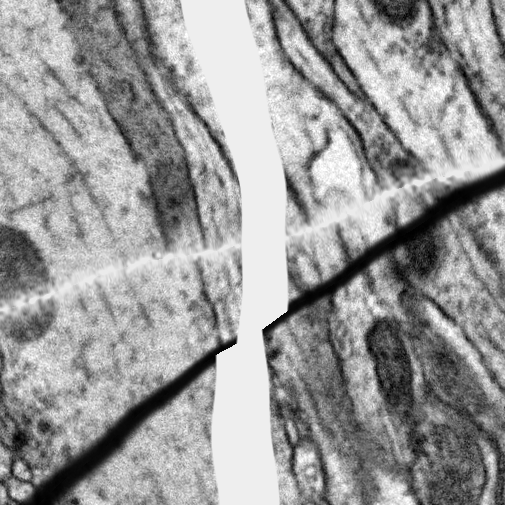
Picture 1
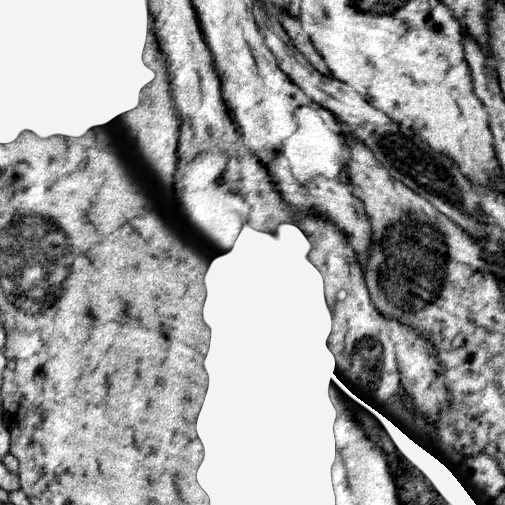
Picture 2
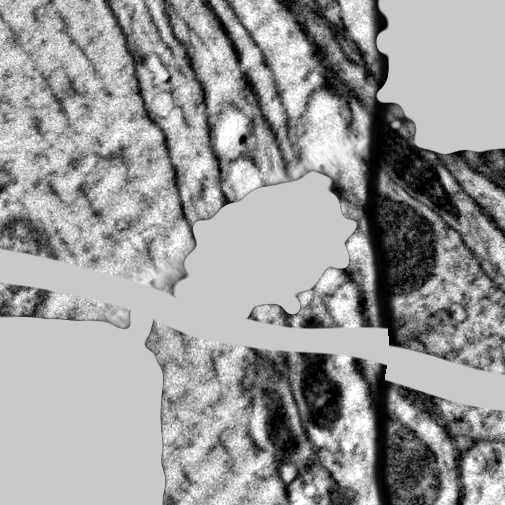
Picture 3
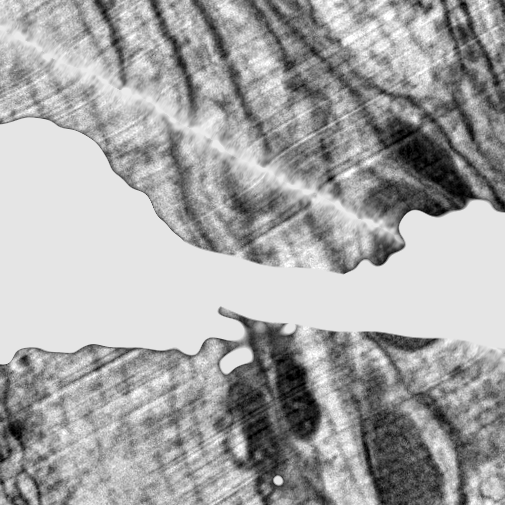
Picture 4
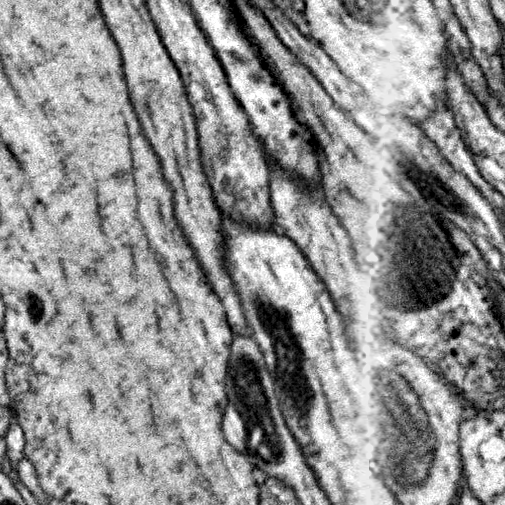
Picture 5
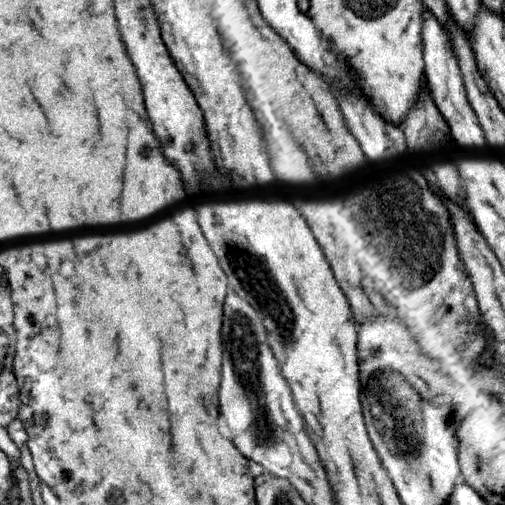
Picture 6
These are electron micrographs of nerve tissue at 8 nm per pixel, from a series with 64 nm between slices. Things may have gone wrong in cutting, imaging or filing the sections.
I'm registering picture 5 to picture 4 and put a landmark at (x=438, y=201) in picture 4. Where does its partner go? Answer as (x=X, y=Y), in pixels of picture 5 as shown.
(x=439, y=221)

